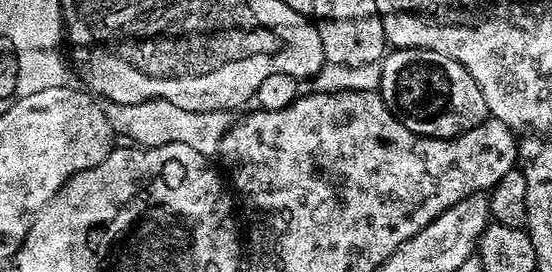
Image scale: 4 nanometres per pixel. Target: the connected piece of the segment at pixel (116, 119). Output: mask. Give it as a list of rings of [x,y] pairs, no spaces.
[[[150,99],[140,103],[117,103],[106,108],[107,117],[111,120],[111,130],[116,136],[124,135],[124,140],[144,147],[160,147],[170,143],[184,143],[189,149],[197,149],[197,153],[208,157],[218,156],[219,146],[227,130],[231,128],[233,115],[230,111],[190,111],[181,109],[164,99]]]

